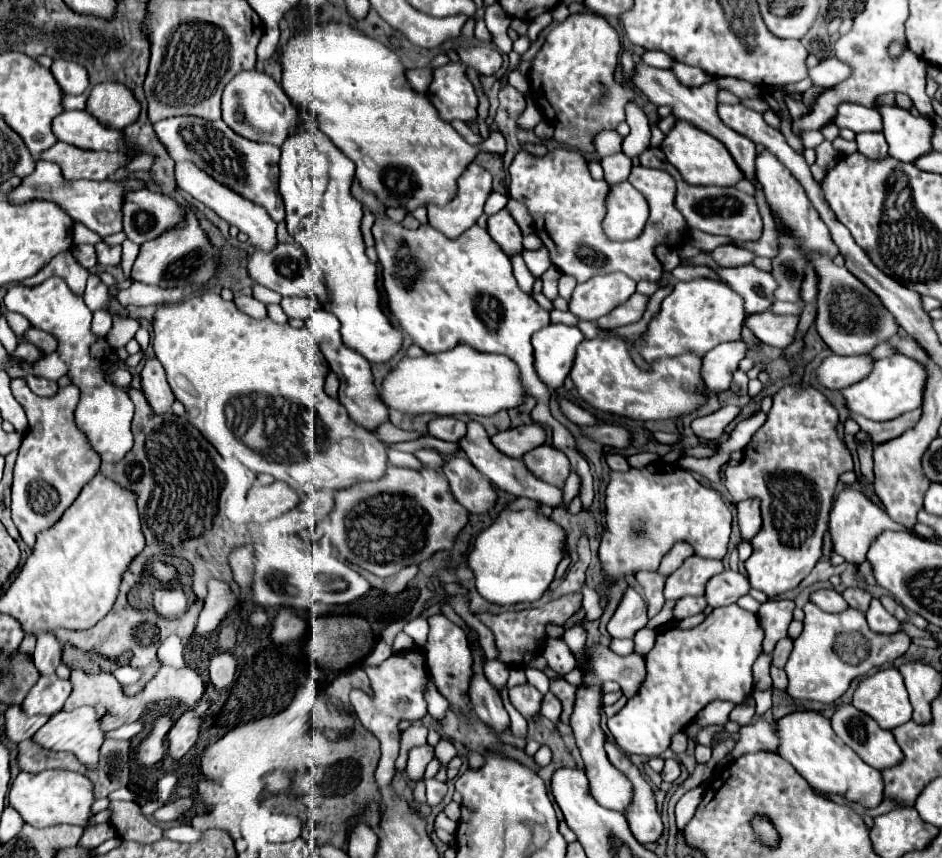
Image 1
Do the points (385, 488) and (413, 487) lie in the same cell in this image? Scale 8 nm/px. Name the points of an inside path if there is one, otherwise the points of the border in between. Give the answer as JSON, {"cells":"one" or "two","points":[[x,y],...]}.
{"cells":"one","points":[[399,488]]}

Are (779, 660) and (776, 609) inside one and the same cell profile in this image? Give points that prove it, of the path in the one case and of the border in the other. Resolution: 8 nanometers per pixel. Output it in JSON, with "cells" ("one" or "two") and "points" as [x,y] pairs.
{"cells":"two","points":[[771,655],[773,653],[774,647],[777,645],[777,642],[779,640],[782,640],[783,638],[786,638],[788,635]]}

